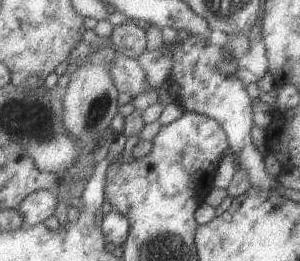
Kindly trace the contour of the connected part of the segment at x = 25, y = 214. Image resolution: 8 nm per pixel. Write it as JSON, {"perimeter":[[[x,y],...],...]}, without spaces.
{"perimeter":[[[49,190],[31,193],[17,211],[28,225],[51,223],[51,216],[55,216],[55,211],[58,211],[56,193]]]}

